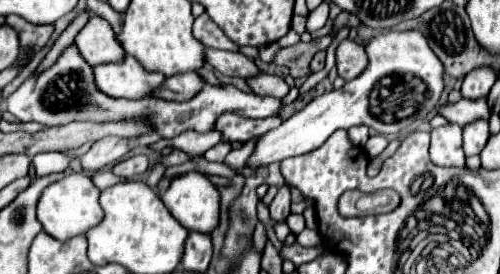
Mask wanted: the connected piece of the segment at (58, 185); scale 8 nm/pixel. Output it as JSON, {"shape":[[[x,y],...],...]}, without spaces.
{"shape":[[[67,174],[59,182],[49,184],[37,202],[37,220],[43,226],[43,232],[53,236],[55,240],[69,240],[77,234],[85,234],[89,228],[101,222],[101,206],[97,204],[97,196],[101,192],[93,186],[87,174]]]}

